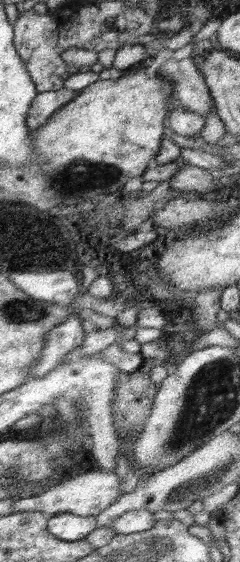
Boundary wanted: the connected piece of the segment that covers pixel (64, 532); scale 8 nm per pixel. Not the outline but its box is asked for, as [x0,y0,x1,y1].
[47,513,96,541]

